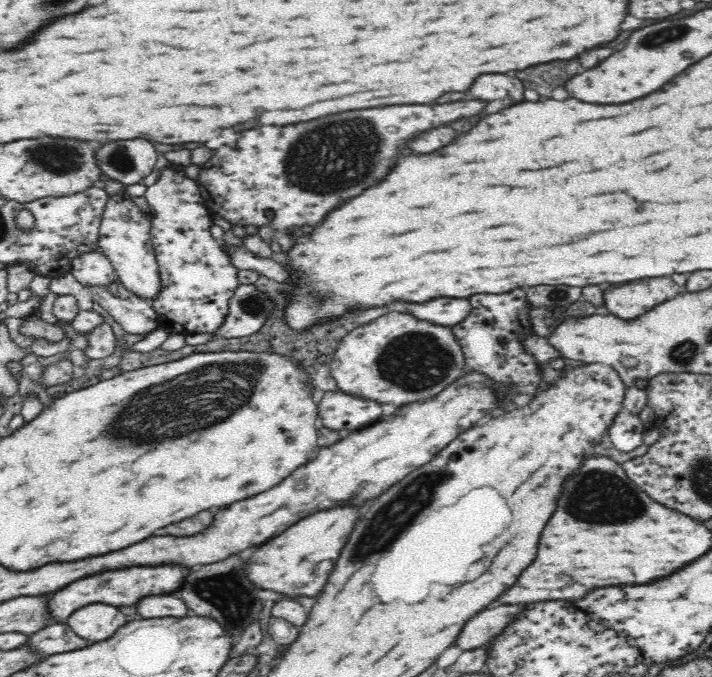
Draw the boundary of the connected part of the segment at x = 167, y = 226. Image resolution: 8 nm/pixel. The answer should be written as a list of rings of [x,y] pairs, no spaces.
[[[168,164],[154,186],[146,190],[148,206],[154,212],[152,218],[152,242],[158,256],[162,294],[152,302],[158,312],[160,330],[172,334],[216,334],[230,314],[230,300],[242,286],[238,282],[238,268],[234,266],[224,242],[218,242],[210,234],[214,216],[204,206],[202,190],[196,180],[184,176],[184,166]]]

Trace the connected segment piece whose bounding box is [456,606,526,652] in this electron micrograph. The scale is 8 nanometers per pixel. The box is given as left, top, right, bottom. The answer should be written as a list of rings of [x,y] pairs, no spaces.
[[[498,606],[480,612],[478,616],[474,616],[474,620],[470,620],[464,626],[462,634],[456,640],[456,646],[464,652],[488,646],[490,642],[500,638],[506,632],[506,628],[514,626],[514,622],[518,620],[516,616],[524,610],[526,606]]]

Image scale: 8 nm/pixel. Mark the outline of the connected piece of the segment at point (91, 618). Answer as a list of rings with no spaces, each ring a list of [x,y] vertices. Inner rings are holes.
[[[88,604],[74,612],[66,624],[78,636],[92,640],[92,644],[98,644],[112,638],[122,626],[126,626],[128,616],[110,604]]]

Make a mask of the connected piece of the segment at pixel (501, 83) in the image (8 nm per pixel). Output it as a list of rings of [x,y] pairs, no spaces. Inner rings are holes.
[[[488,74],[478,78],[478,82],[474,82],[470,94],[486,102],[510,98],[514,104],[518,104],[524,100],[524,84],[518,78],[510,78],[506,74],[496,74],[496,76]]]

